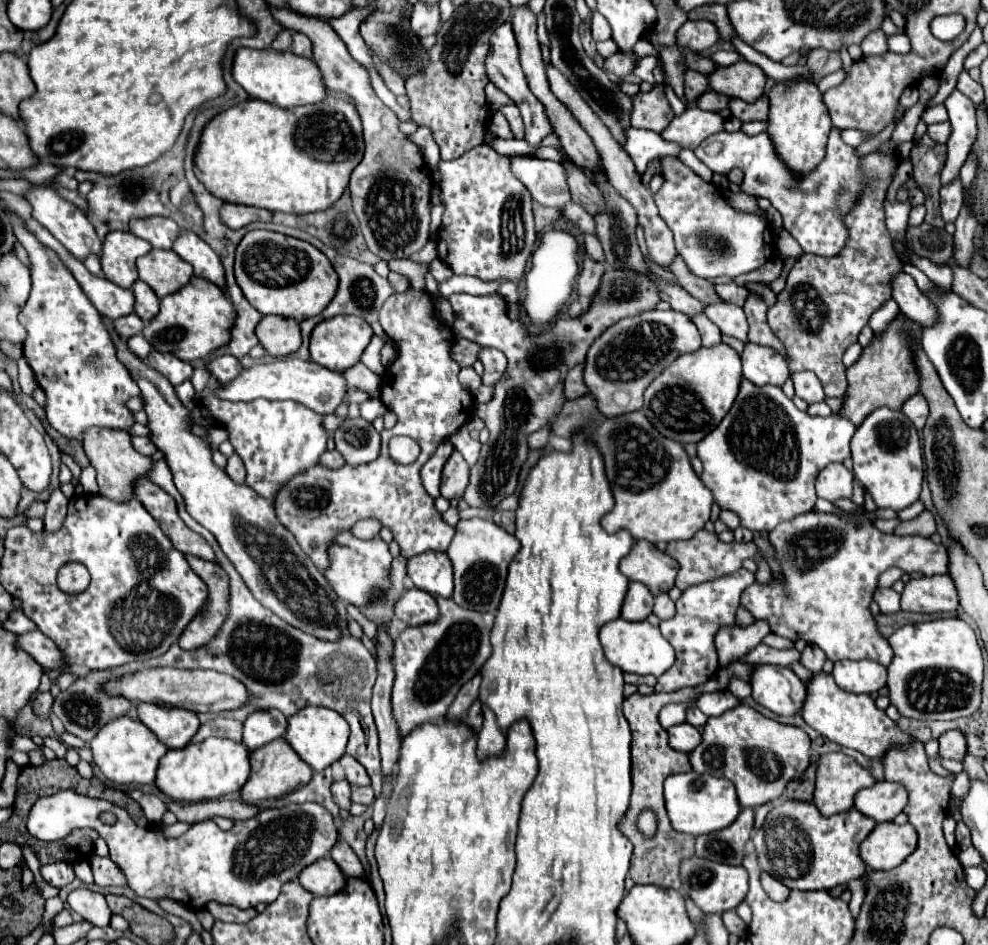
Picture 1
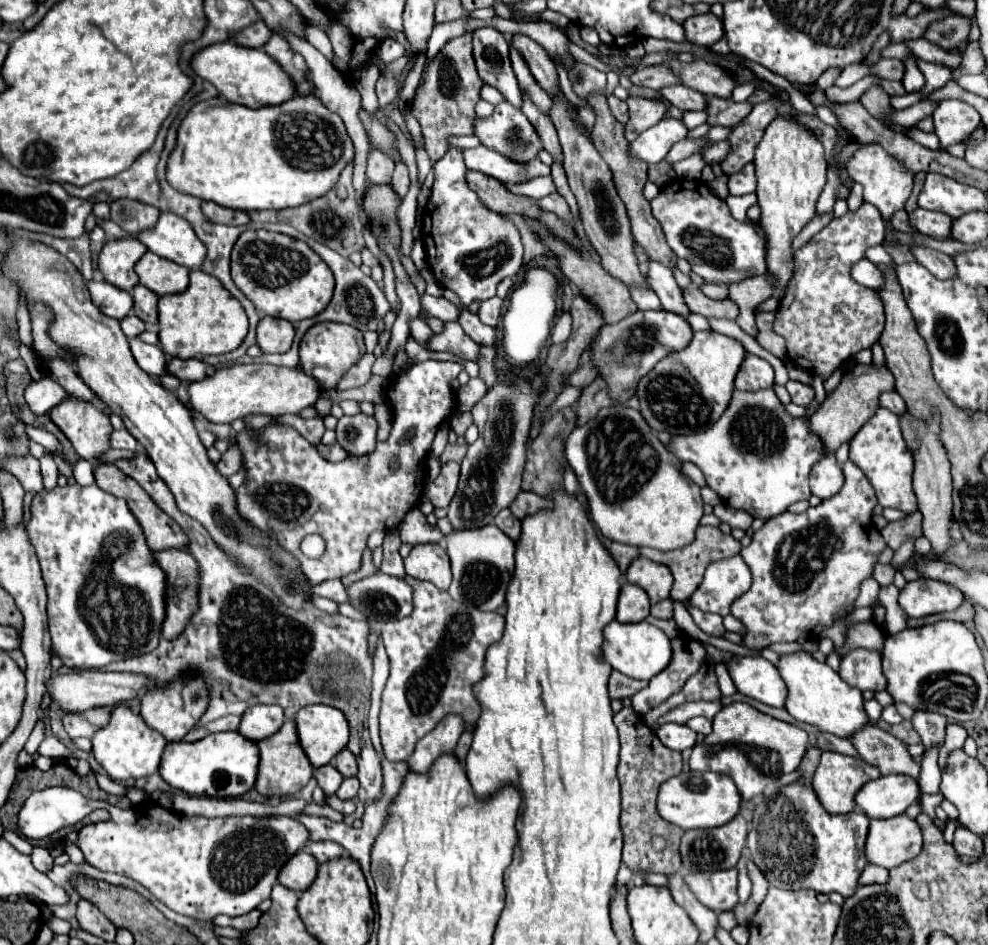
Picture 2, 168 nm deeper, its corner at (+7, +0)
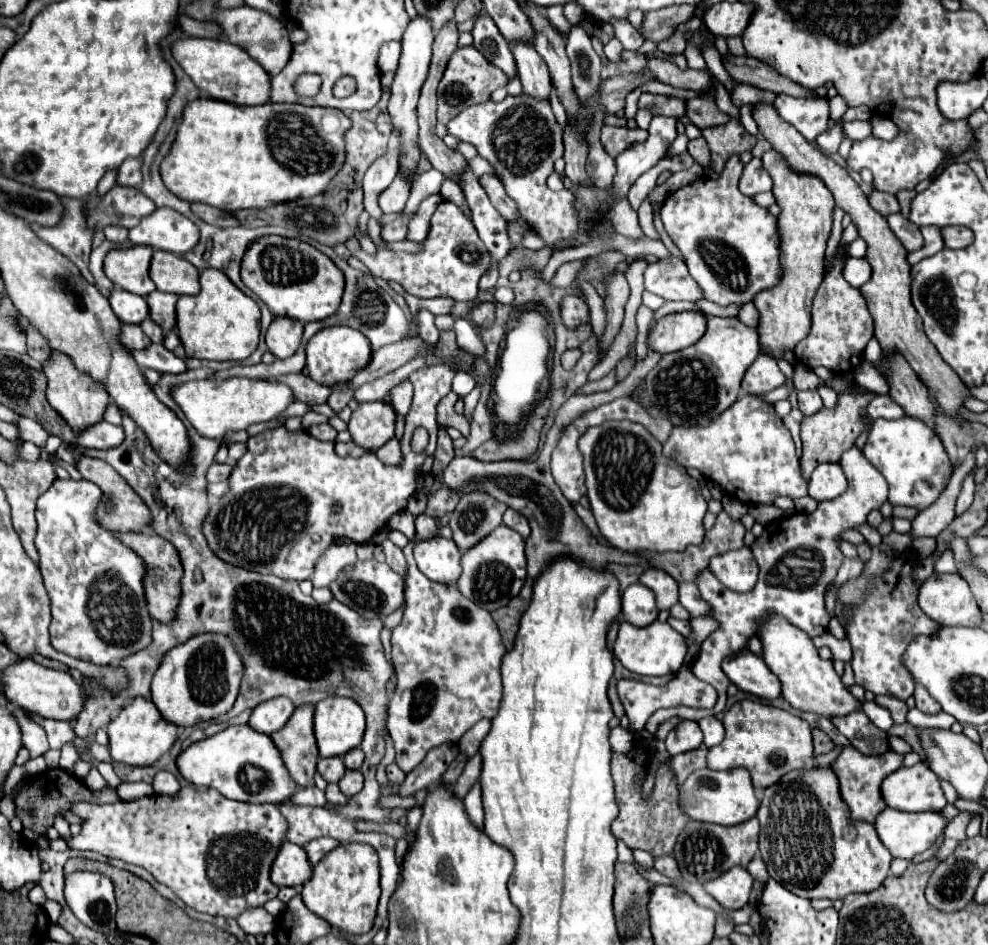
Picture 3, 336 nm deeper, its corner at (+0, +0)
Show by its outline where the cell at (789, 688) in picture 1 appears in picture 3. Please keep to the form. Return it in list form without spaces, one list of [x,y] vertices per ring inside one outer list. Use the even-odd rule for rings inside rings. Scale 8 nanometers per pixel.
[[[743,650],[733,658],[723,662],[723,672],[727,678],[743,692],[775,700],[781,696],[781,682],[765,664],[765,660],[751,650]]]

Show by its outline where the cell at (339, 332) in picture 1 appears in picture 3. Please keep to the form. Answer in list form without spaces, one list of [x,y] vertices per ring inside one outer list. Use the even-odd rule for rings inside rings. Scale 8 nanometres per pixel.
[[[333,326],[319,330],[307,344],[307,370],[309,376],[323,386],[335,386],[339,382],[347,382],[363,370],[371,362],[371,342],[349,326]]]

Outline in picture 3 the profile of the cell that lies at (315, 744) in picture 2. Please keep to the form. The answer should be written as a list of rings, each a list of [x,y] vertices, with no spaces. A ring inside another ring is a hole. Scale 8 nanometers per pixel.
[[[325,698],[315,706],[315,738],[321,758],[343,756],[361,744],[365,714],[351,698]]]

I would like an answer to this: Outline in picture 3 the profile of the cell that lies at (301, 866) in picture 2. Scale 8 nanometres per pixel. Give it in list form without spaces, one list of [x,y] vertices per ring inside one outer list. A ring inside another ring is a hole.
[[[291,842],[281,846],[281,854],[277,854],[273,862],[271,880],[277,886],[303,886],[313,876],[313,866],[307,858],[307,852]]]

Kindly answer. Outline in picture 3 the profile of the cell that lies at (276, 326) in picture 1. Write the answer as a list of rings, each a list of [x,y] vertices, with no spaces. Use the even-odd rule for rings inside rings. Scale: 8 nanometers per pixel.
[[[279,316],[271,322],[271,326],[265,334],[265,340],[267,340],[267,348],[273,356],[289,358],[299,348],[301,336],[303,336],[303,324],[299,320]]]

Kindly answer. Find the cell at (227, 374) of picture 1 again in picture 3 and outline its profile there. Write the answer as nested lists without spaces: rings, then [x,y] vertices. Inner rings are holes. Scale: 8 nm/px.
[[[153,344],[153,346],[149,346],[149,350],[141,350],[141,352],[133,350],[133,356],[135,356],[135,360],[141,368],[153,368],[153,370],[163,372],[163,374],[167,374],[167,372],[173,372],[173,374],[187,372],[185,360],[175,356],[163,344]]]

